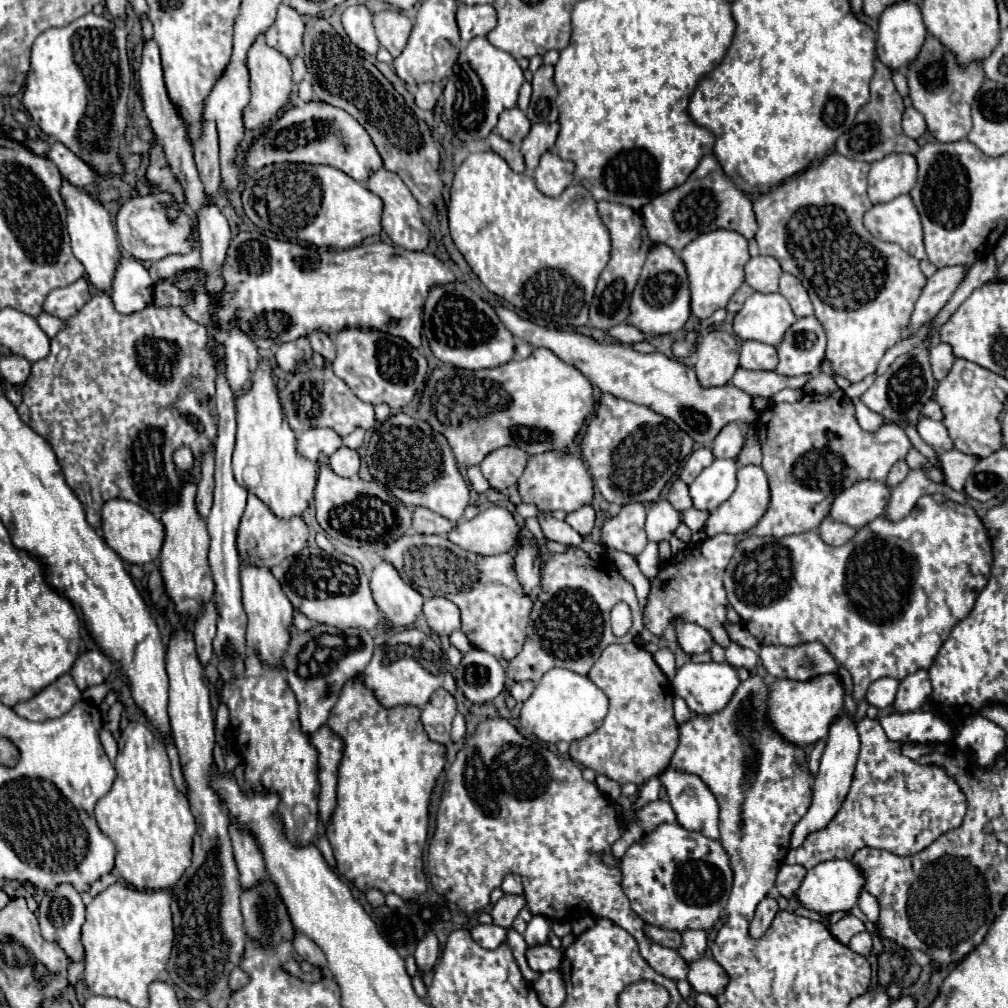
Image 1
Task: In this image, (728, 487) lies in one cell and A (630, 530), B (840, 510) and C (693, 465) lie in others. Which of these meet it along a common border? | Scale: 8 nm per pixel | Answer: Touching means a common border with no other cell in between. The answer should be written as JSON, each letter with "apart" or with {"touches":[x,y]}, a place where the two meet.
{"A":"apart","B":"apart","C":{"touches":[702,470]}}

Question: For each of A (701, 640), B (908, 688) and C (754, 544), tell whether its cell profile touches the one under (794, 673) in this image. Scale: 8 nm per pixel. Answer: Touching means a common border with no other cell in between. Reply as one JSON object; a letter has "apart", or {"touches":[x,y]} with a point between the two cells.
{"A":"apart","B":"apart","C":{"touches":[803,643]}}

